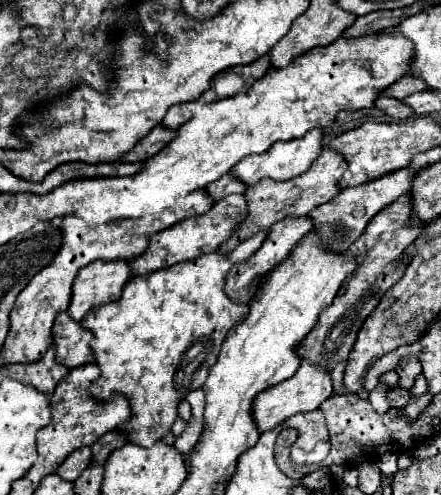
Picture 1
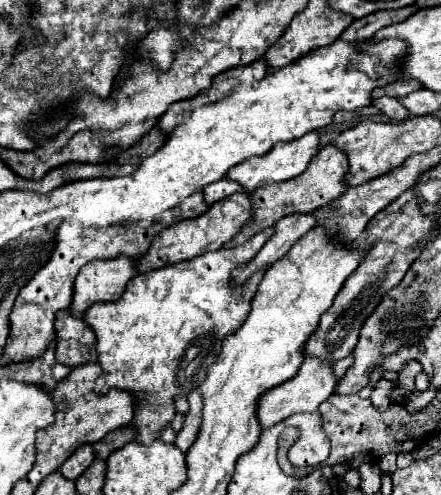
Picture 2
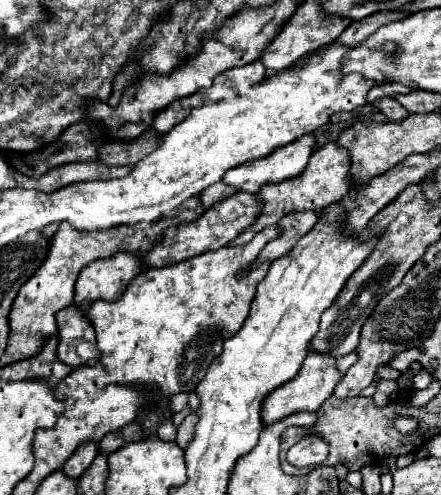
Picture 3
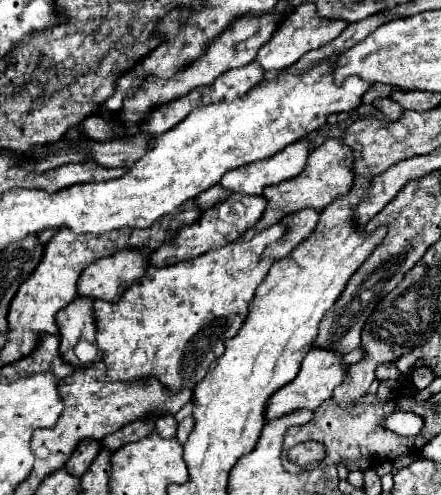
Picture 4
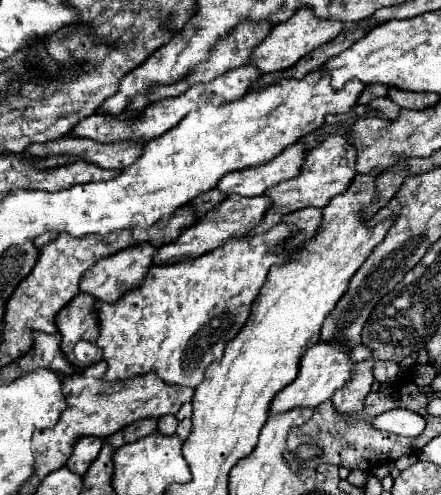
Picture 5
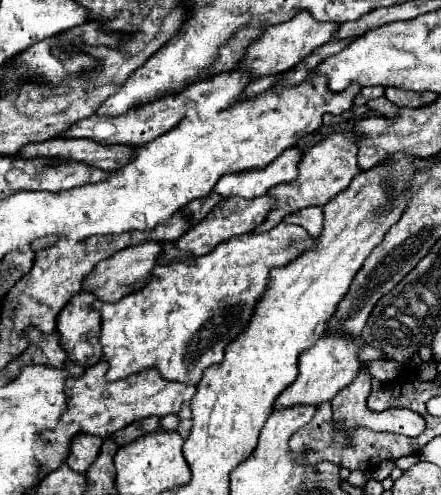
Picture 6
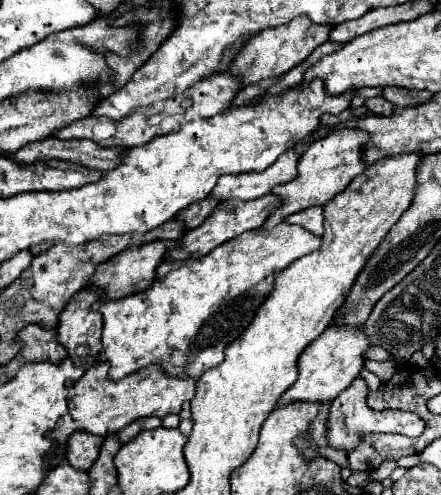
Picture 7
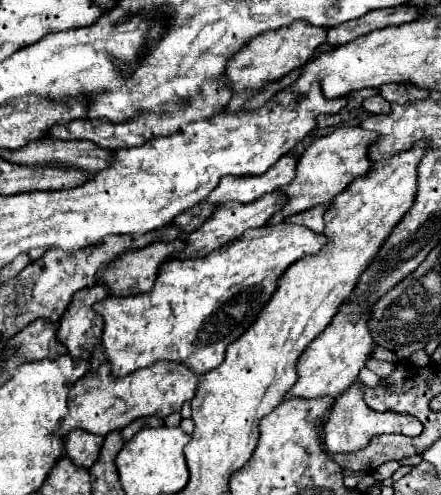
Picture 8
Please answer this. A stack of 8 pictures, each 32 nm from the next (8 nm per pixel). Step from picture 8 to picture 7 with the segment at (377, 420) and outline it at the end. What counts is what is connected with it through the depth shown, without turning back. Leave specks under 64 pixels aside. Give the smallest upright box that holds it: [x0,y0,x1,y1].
[328,378,424,450]

